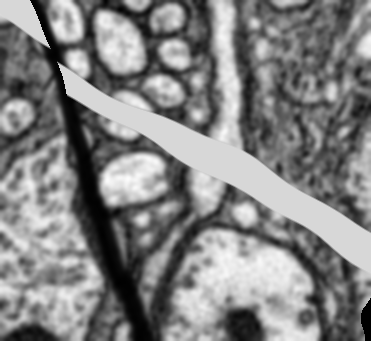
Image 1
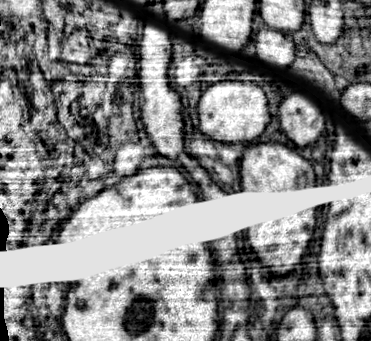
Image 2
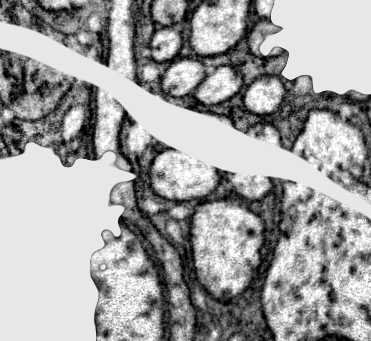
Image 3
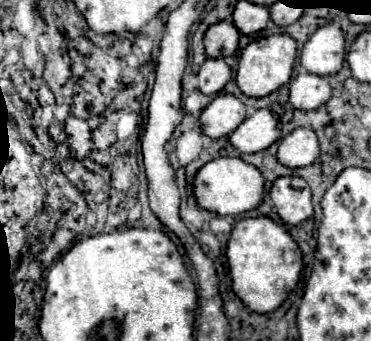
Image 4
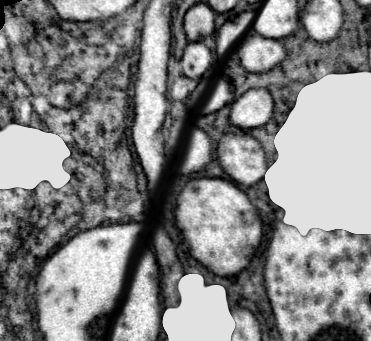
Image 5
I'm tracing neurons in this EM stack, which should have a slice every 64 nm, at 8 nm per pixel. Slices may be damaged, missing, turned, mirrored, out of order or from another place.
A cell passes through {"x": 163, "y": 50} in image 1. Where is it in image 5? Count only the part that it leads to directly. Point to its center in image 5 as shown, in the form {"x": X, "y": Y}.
{"x": 197, "y": 59}

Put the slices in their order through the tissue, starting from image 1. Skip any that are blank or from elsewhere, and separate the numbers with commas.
1, 2, 3, 4, 5

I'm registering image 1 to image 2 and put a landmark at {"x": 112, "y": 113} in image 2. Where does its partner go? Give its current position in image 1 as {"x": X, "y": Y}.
{"x": 273, "y": 147}

